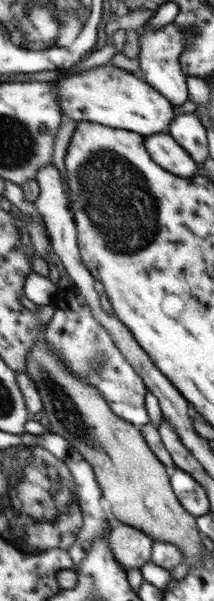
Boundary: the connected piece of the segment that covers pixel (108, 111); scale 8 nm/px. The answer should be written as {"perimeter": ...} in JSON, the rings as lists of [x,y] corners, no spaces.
{"perimeter":[[[111,61],[104,65],[77,72],[77,74],[67,74],[67,77],[61,76],[57,81],[50,82],[56,85],[57,105],[63,113],[65,121],[87,121],[106,125],[114,129],[125,129],[134,133],[139,133],[143,137],[155,135],[155,133],[167,133],[169,125],[175,118],[174,106],[167,98],[159,93],[154,87],[142,78],[111,64]]]}

